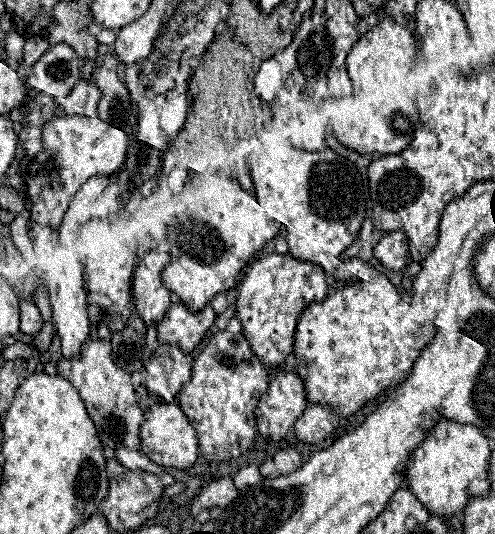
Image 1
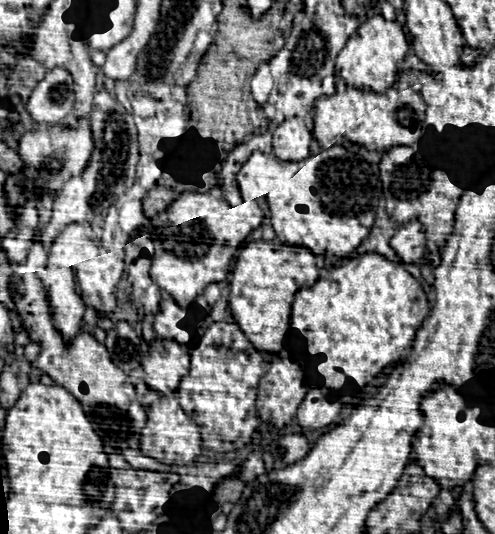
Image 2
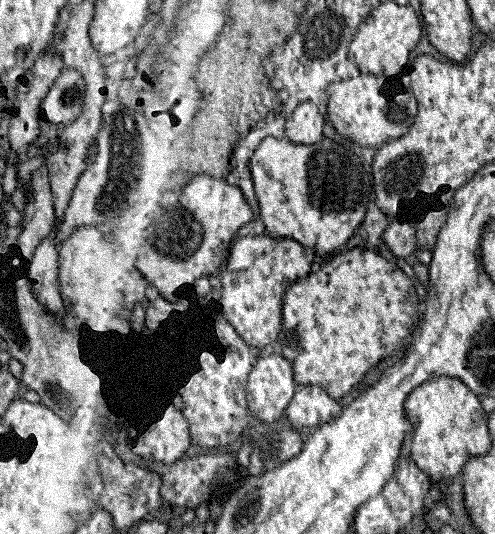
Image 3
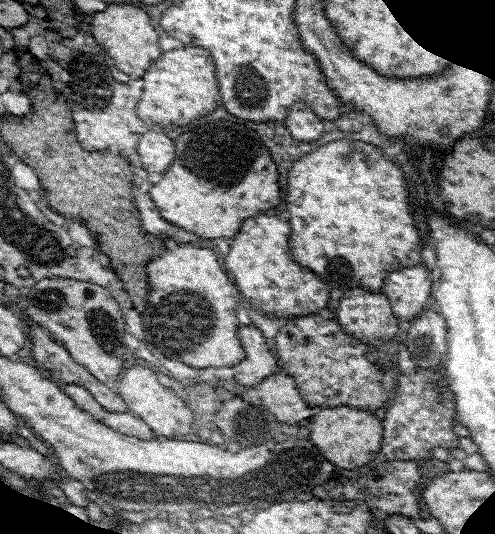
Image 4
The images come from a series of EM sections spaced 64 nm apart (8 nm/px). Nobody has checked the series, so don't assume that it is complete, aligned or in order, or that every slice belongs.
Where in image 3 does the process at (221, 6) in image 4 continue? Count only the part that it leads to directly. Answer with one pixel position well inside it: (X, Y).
(475, 113)

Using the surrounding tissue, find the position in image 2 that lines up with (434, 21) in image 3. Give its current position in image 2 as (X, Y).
(421, 35)

